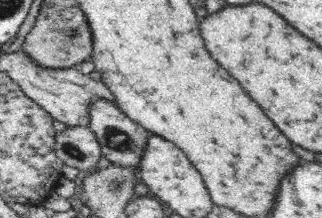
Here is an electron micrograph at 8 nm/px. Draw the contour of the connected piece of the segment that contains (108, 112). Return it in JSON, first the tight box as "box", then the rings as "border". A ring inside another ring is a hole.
{"box":[88,99,150,172],"border":[[[97,99],[91,105],[88,120],[88,127],[96,135],[102,154],[114,164],[133,166],[135,171],[139,172],[138,165],[140,164],[150,131],[133,121],[124,112],[121,112],[111,101],[100,101],[100,99]]]}

